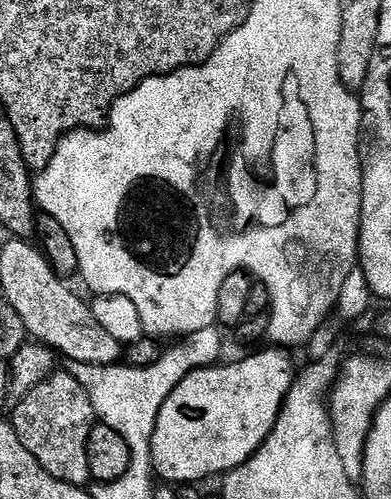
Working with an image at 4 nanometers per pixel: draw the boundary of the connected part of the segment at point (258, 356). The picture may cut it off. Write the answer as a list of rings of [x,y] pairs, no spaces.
[[[283,347],[270,348],[251,353],[240,361],[231,361],[228,365],[216,363],[206,369],[195,369],[185,375],[177,387],[173,387],[173,395],[165,399],[157,415],[157,427],[153,431],[151,444],[151,462],[164,482],[203,481],[210,473],[226,475],[262,447],[279,418],[281,407],[289,395],[289,387],[297,376],[297,365],[291,362],[287,354],[290,352]]]

